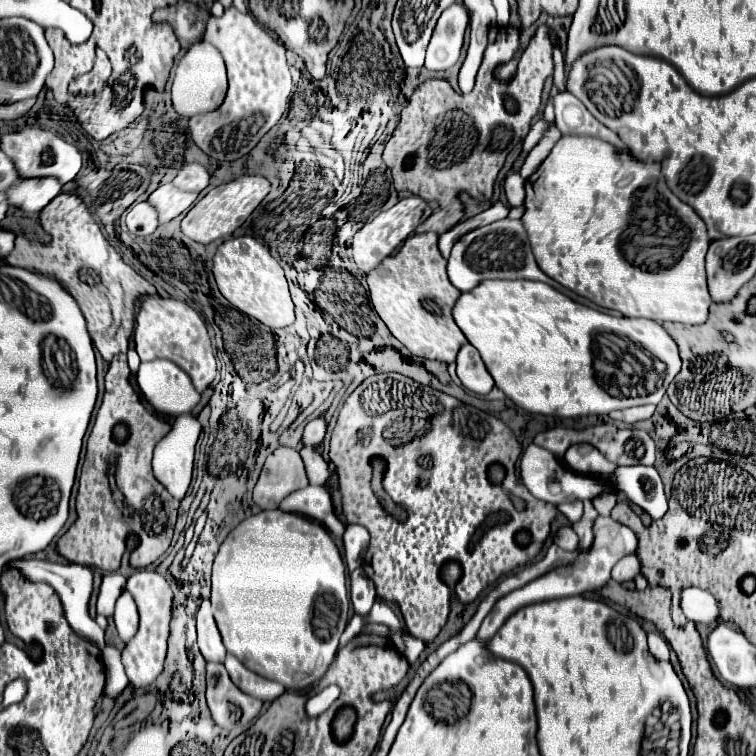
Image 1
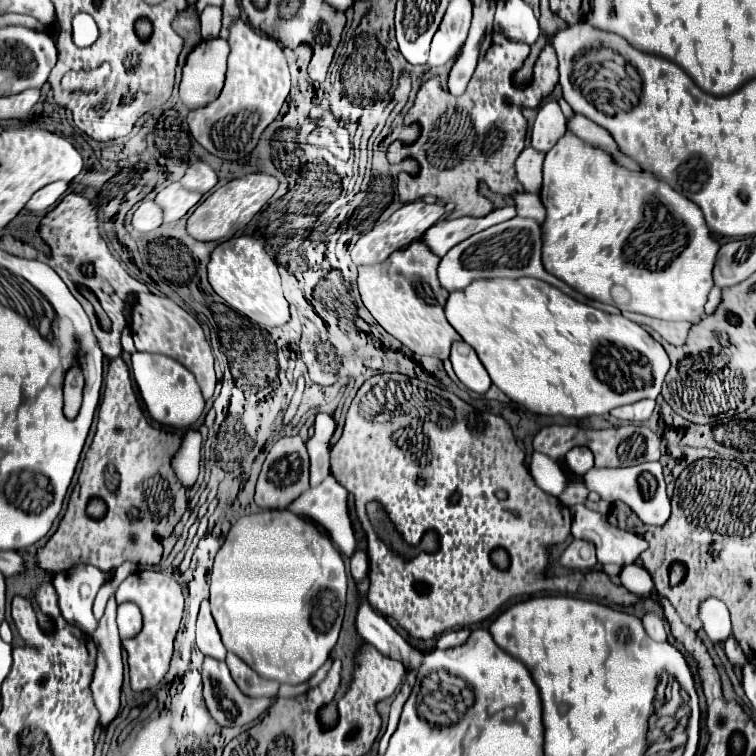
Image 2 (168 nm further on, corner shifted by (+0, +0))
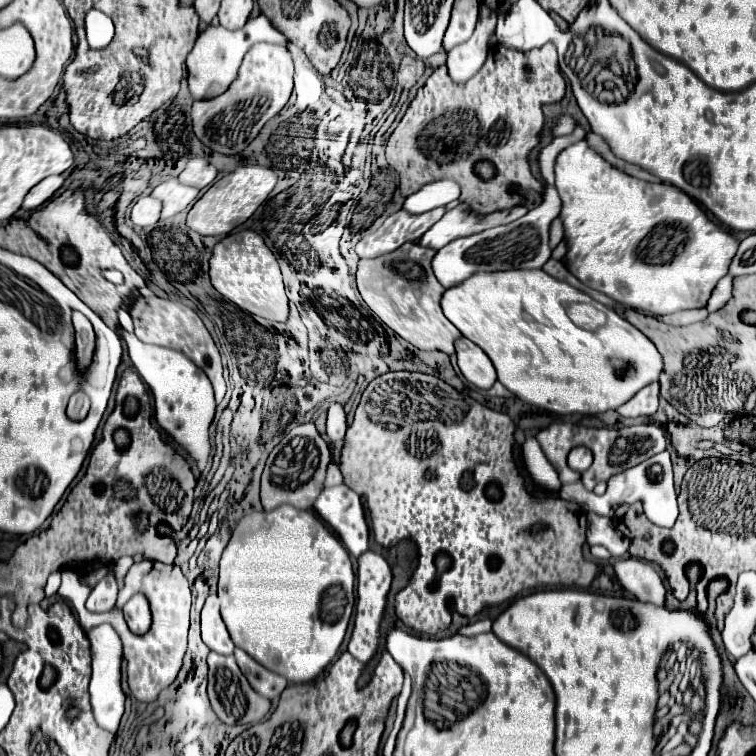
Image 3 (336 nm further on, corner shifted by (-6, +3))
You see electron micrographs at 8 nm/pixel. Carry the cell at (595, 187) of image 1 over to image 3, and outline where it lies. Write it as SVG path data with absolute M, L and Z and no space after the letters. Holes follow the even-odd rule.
M577 141L559 153L555 187L563 201L565 237L552 257L565 258L565 267L587 287L635 309L669 315L705 307L739 247L739 241L711 223L683 189L627 175L611 167L587 141ZM621 283L627 287L625 295L619 291Z

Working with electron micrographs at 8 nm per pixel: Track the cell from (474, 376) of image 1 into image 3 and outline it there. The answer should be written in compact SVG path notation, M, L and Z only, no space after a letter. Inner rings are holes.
M457 339L455 349L457 349L457 365L465 375L465 379L479 389L489 389L497 379L491 359L473 341L467 339L463 341Z

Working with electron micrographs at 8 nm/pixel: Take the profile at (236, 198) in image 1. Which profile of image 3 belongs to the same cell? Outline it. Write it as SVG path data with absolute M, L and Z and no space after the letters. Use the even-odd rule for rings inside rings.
M247 165L237 167L233 173L213 183L207 193L193 205L187 215L187 227L197 231L199 235L229 235L235 227L245 223L261 203L267 201L269 193L277 185L277 173L271 167Z

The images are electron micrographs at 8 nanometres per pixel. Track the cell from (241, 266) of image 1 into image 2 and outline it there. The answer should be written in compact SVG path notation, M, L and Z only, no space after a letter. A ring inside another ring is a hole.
M233 236L221 242L207 264L209 284L235 312L249 316L259 326L283 326L289 320L289 304L281 290L281 276L275 258L265 250L265 240L257 236Z

